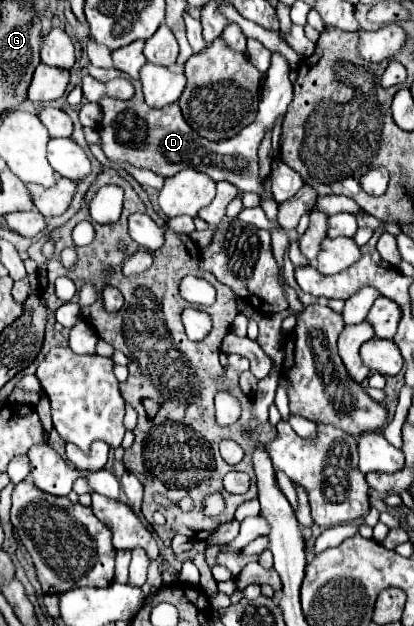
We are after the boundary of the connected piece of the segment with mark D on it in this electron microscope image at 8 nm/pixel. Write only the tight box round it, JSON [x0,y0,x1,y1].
[99,52,293,196]

